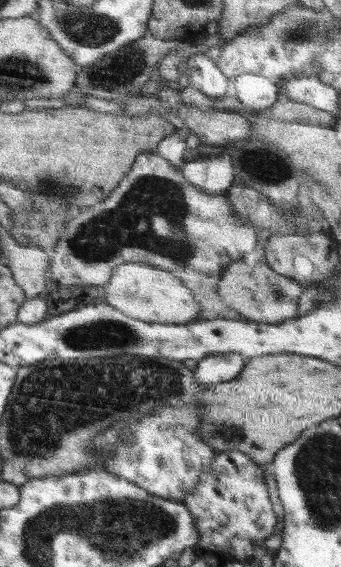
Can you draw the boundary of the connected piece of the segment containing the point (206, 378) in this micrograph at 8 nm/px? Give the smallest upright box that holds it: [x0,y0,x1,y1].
[195,353,243,387]

